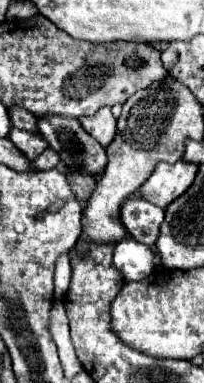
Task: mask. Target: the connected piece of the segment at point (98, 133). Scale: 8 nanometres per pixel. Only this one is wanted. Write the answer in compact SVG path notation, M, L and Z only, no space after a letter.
M102 107L96 115L80 119L86 133L90 133L102 147L108 147L116 135L116 119L108 107Z

